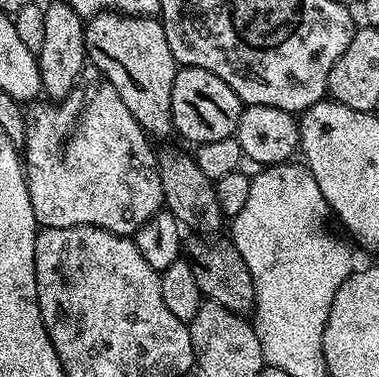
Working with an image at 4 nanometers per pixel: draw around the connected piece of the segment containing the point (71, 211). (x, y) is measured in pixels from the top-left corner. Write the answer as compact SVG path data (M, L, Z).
M91 66L85 67L80 83L69 99L40 103L33 103L27 109L22 145L24 174L28 178L30 206L34 206L37 225L40 228L98 226L119 236L135 237L138 229L164 208L160 165L157 153L152 153L153 141L148 133L138 126L134 114L126 110L126 102L118 98L111 82Z

